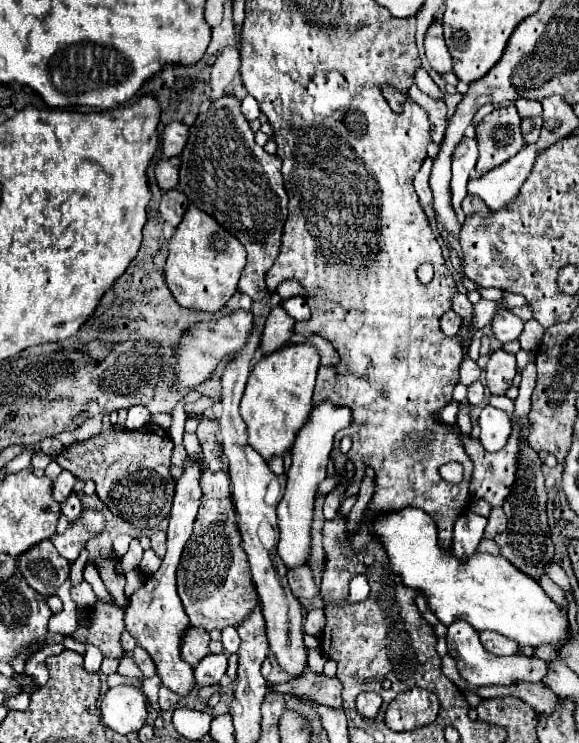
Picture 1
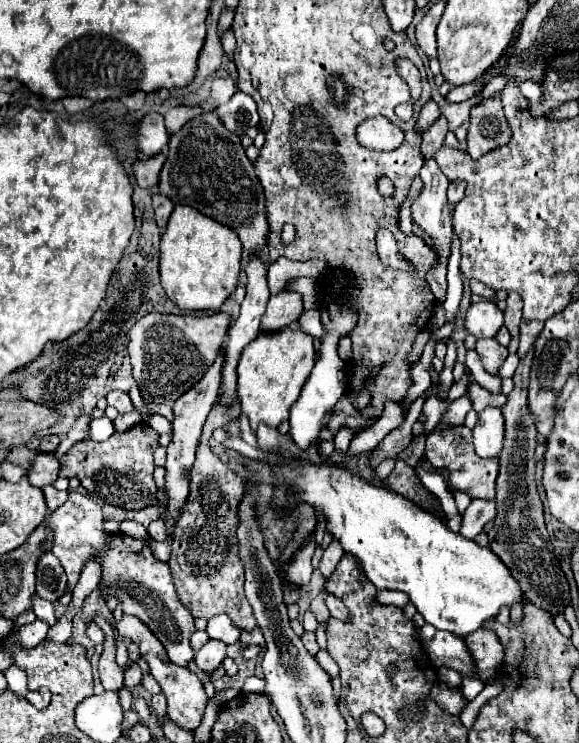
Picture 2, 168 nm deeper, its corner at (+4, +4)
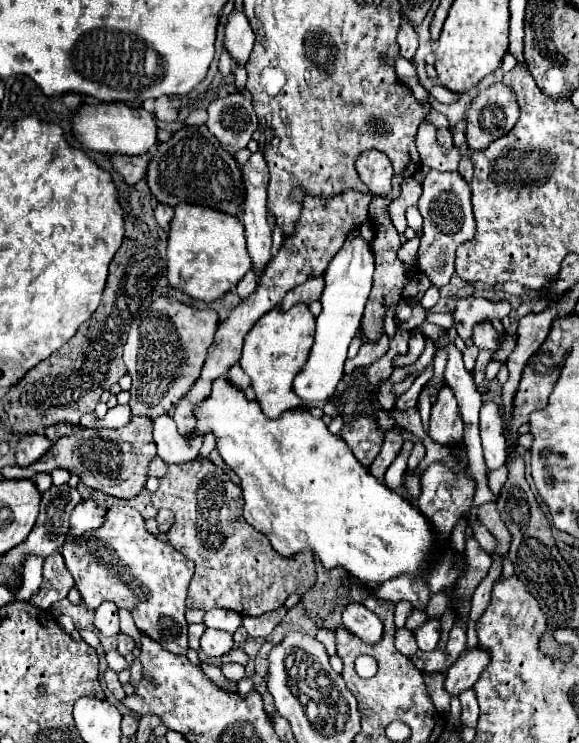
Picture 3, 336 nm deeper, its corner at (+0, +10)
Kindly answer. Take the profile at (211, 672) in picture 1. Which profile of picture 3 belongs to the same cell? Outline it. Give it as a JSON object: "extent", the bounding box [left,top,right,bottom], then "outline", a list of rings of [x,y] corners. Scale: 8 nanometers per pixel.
{"extent":[200,628,234,658],"outline":[[[206,628],[206,632],[200,638],[200,648],[212,658],[220,658],[222,654],[230,652],[232,646],[234,646],[232,634],[224,632],[224,630],[210,630],[210,628]]]}

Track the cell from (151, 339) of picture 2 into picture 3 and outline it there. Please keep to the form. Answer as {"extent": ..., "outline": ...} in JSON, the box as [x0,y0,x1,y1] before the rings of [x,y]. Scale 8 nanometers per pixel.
{"extent":[124,296,218,420],"outline":[[[158,296],[132,320],[124,344],[124,364],[132,376],[128,404],[134,416],[148,416],[154,420],[174,410],[198,380],[216,328],[218,316],[214,310],[198,310],[166,296]]]}

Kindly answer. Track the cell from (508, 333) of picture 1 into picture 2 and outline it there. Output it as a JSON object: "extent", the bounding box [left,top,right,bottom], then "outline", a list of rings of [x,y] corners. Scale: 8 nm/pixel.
{"extent":[466,300,504,338],"outline":[[[492,300],[472,302],[466,314],[466,328],[476,338],[496,338],[504,326],[504,312]]]}

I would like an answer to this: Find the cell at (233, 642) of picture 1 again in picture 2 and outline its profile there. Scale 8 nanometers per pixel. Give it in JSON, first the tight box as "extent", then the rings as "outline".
{"extent":[206,614,240,644],"outline":[[[220,614],[216,618],[208,620],[208,628],[206,628],[208,636],[214,640],[220,640],[224,644],[236,644],[240,630],[232,624],[232,620],[226,614]]]}

